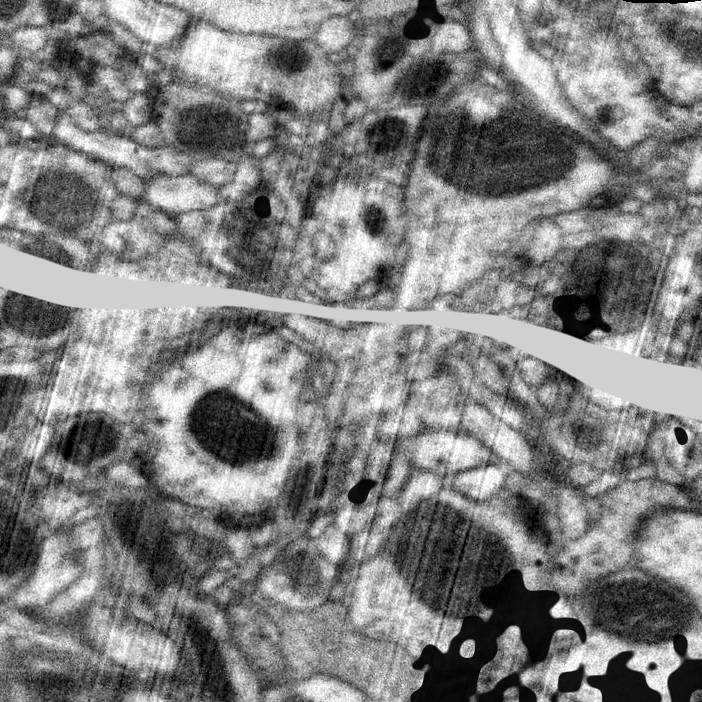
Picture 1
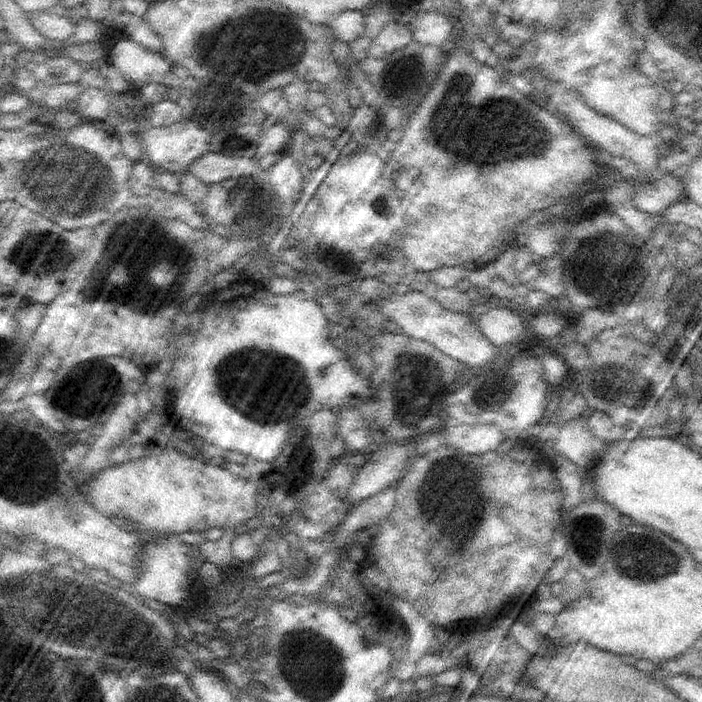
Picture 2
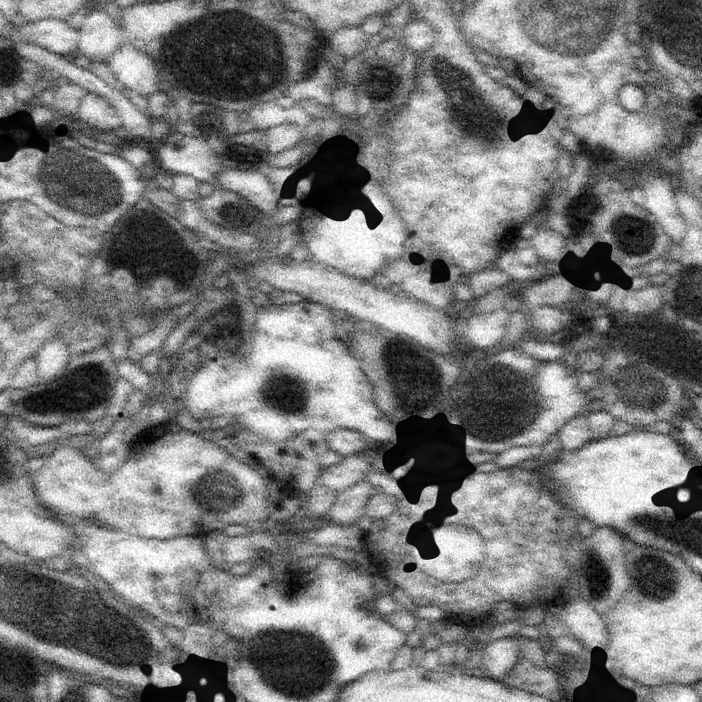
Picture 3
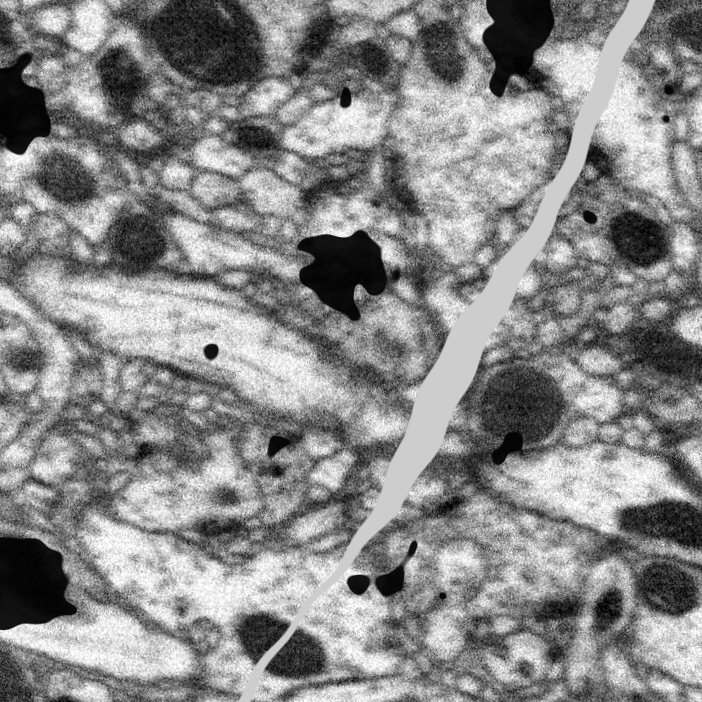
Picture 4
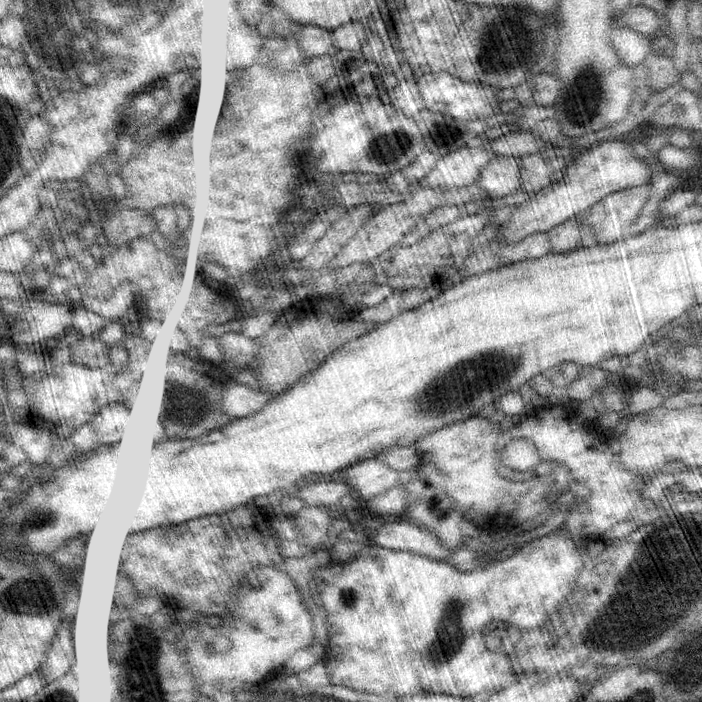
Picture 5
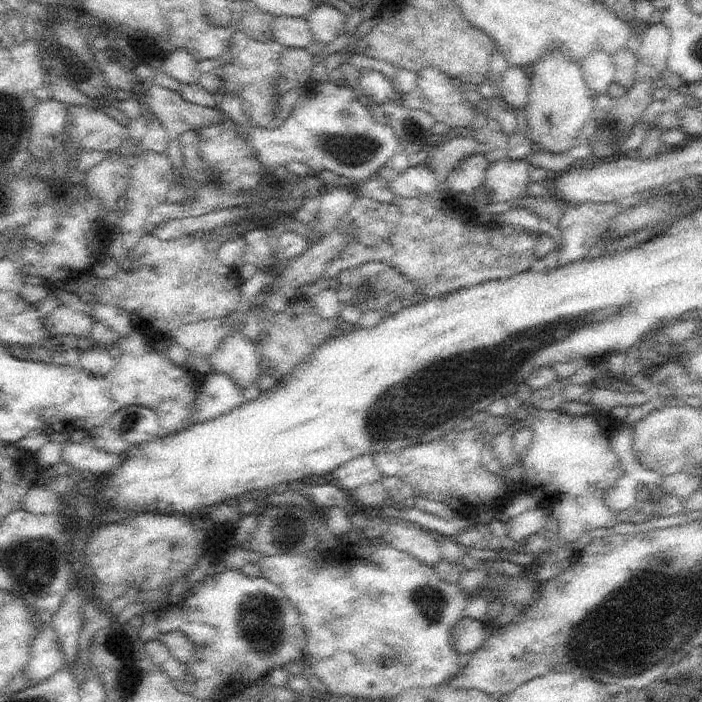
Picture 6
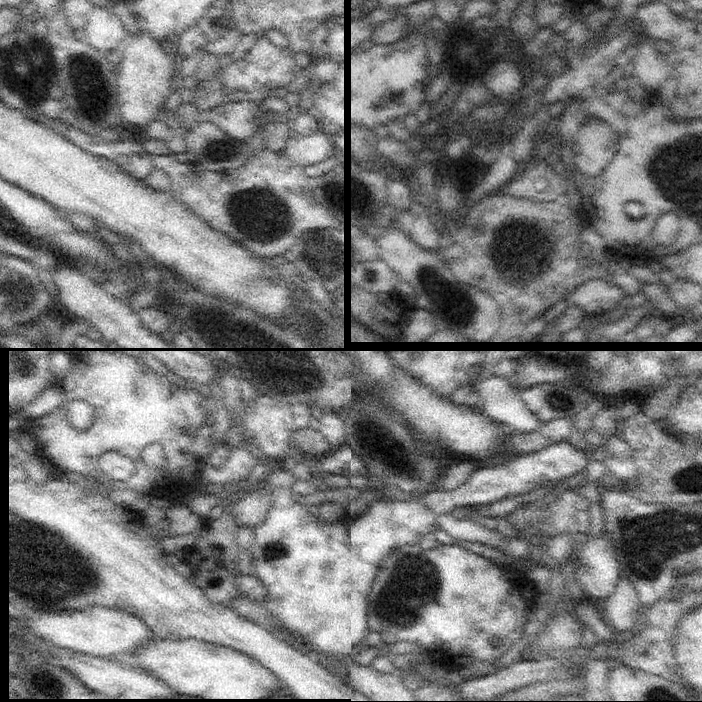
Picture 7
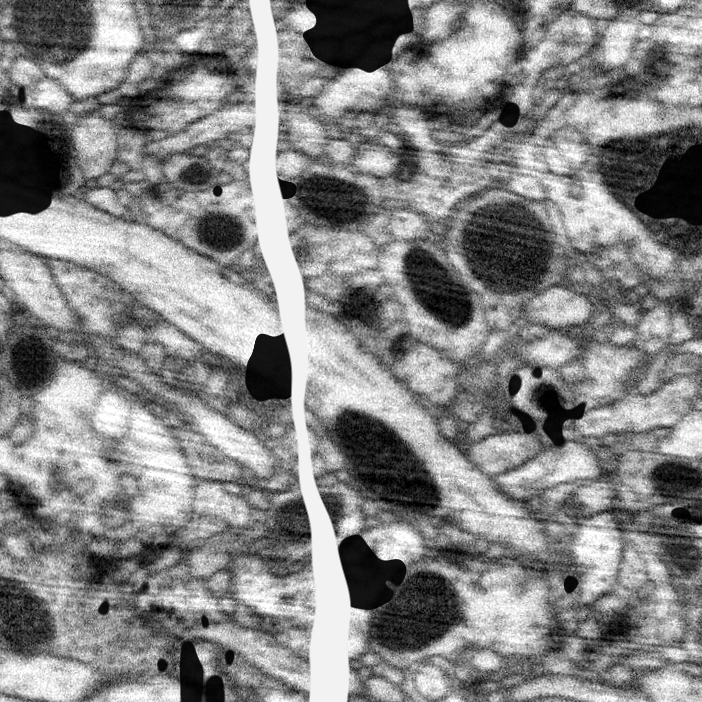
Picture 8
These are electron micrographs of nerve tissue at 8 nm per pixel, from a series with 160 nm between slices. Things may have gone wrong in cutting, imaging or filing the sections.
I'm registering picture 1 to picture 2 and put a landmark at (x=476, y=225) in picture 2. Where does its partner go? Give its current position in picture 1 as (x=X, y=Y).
(x=471, y=246)

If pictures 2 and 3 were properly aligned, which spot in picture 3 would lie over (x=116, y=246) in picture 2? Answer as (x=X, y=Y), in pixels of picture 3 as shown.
(x=124, y=246)

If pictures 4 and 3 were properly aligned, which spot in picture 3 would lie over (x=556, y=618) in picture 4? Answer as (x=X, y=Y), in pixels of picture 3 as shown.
(x=549, y=610)

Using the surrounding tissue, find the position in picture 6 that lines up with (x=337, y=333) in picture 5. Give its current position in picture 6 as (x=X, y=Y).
(x=326, y=329)

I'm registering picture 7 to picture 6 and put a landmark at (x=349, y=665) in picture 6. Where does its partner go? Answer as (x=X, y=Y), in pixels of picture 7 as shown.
(x=337, y=622)

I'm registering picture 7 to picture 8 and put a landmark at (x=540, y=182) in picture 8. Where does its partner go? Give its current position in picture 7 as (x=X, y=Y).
(x=566, y=176)

